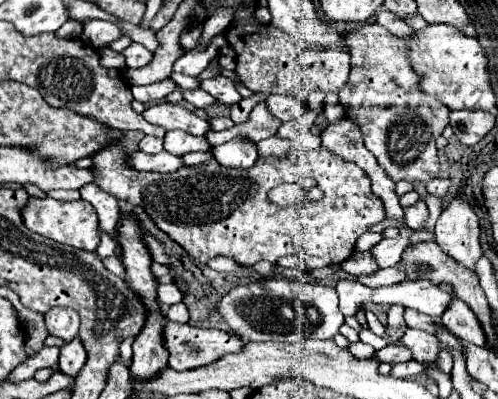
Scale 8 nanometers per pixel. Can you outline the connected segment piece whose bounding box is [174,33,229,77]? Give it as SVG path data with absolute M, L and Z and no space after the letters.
M220 33L220 35L210 43L210 47L208 47L206 51L196 51L196 49L192 49L192 51L188 51L186 55L182 55L182 57L174 63L174 71L184 73L184 75L190 75L190 77L198 77L198 75L206 69L206 65L218 55L218 51L228 45L228 42L224 39L224 33Z

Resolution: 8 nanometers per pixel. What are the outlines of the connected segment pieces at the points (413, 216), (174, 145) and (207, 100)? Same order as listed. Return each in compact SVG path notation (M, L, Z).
M420 199L418 203L406 207L406 209L404 209L404 217L406 217L406 223L408 223L412 229L420 229L422 223L426 221L426 217L428 217L428 207L426 207L426 203Z
M166 131L164 149L174 155L184 155L190 151L210 151L212 145L206 141L206 137L194 137L182 131Z
M196 89L196 91L184 91L184 99L190 101L192 105L196 105L196 108L204 108L208 105L217 103L212 95L208 95L208 93L202 91L202 89Z

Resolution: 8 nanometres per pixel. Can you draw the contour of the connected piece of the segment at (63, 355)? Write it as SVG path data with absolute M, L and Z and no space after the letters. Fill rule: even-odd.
M74 337L72 341L68 341L68 343L64 343L60 347L60 363L58 363L58 369L62 373L76 377L84 363L86 363L86 351L84 351L82 341L78 341L78 337Z

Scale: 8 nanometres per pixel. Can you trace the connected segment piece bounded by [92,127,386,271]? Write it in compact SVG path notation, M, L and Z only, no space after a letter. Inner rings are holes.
M311 128L310 131L298 135L296 139L290 139L292 151L286 157L282 159L258 157L250 169L222 167L216 159L212 159L202 165L176 169L174 173L142 173L126 165L126 153L118 143L98 151L98 155L94 155L92 167L96 171L96 185L100 185L108 193L132 205L140 205L144 209L148 207L148 215L154 219L154 223L164 233L168 233L178 245L182 245L188 251L188 255L192 255L202 263L218 255L232 257L242 265L254 265L262 259L276 263L284 255L298 255L304 261L306 269L312 271L316 267L338 265L346 261L354 253L356 239L362 233L366 233L372 225L380 223L386 215L384 215L384 203L370 189L368 175L356 163L344 161L342 157L334 155L326 147L312 148Z

